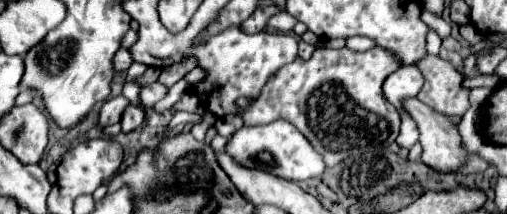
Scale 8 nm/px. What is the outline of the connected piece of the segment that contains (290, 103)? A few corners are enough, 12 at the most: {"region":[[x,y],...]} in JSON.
{"region":[[384,48],[314,50],[256,102],[246,126],[292,122],[336,166],[382,152],[400,114]]}

